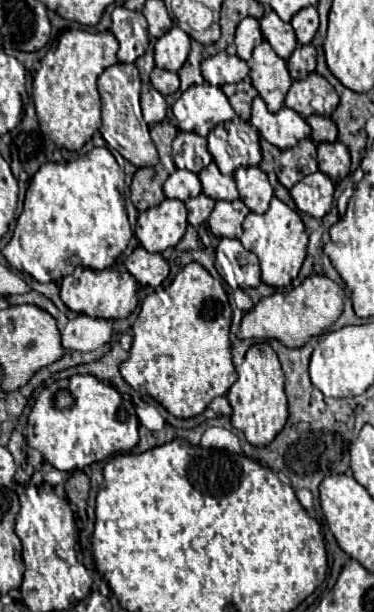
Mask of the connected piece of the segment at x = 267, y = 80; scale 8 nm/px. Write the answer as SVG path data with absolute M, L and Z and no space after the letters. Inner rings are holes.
M267 41L253 49L249 65L251 85L259 91L259 97L267 103L271 113L277 113L283 107L285 95L293 83L285 59L277 57Z

